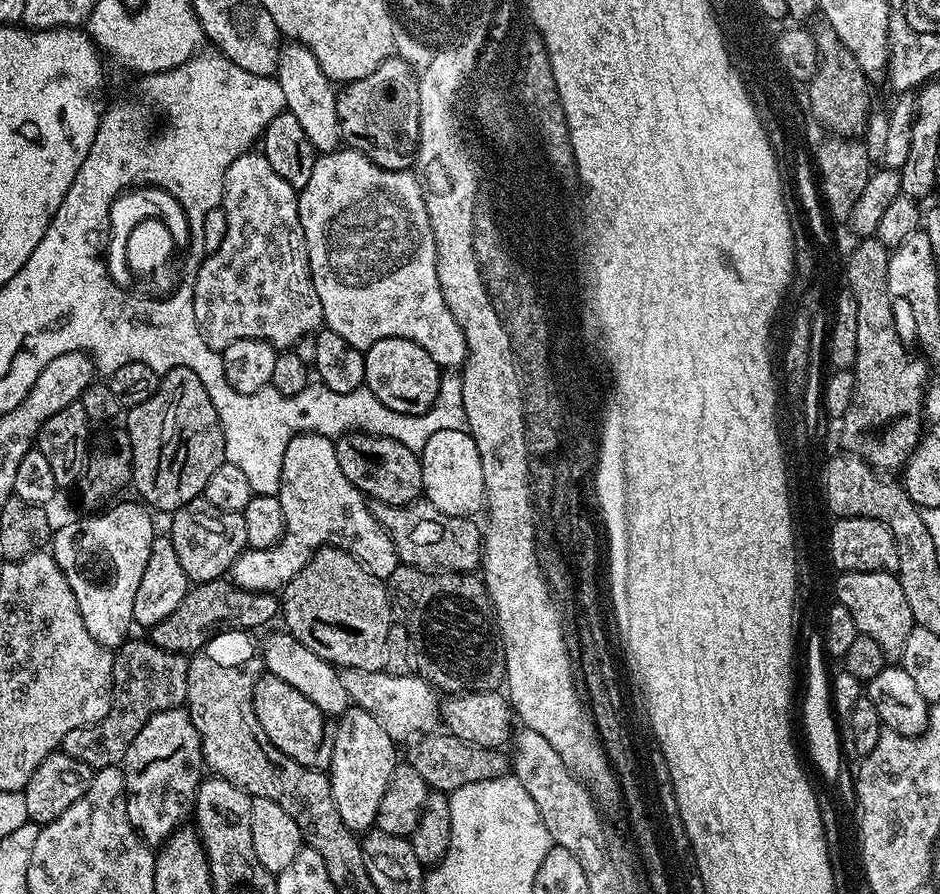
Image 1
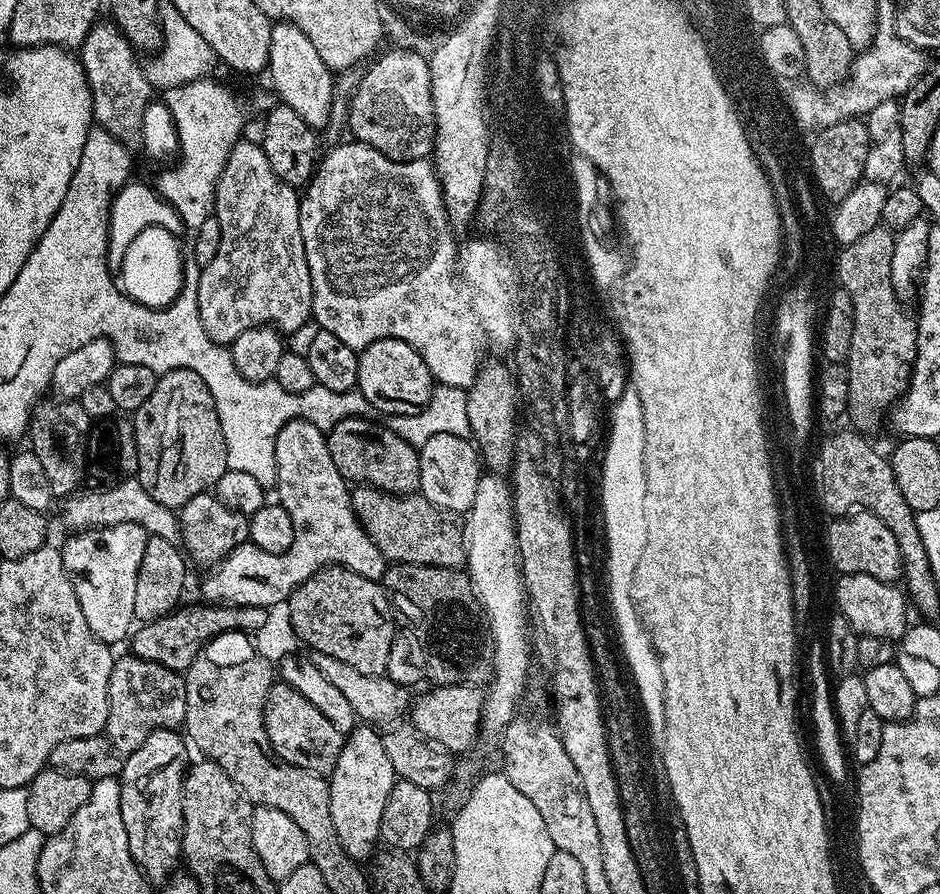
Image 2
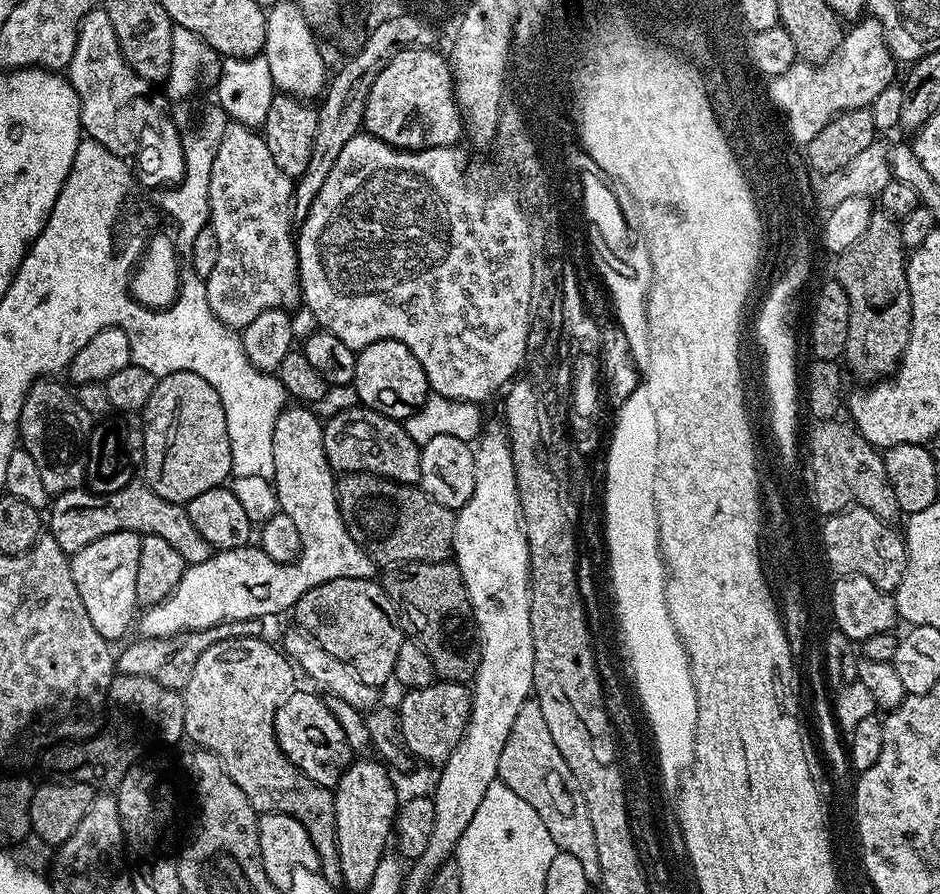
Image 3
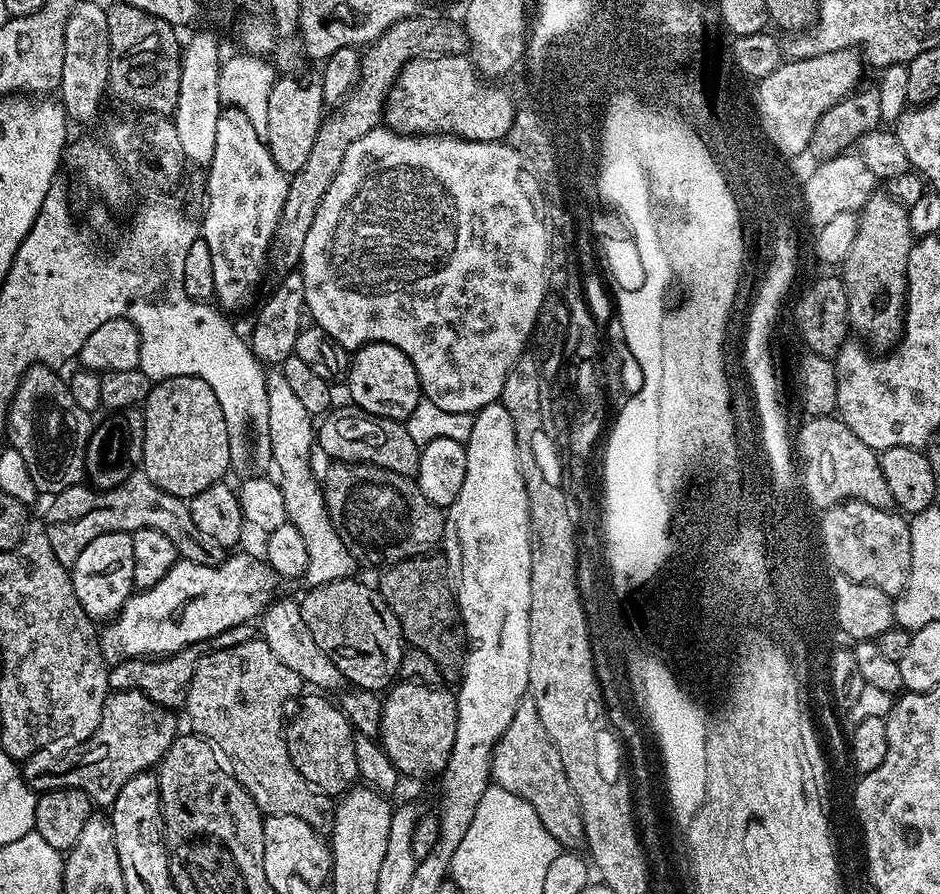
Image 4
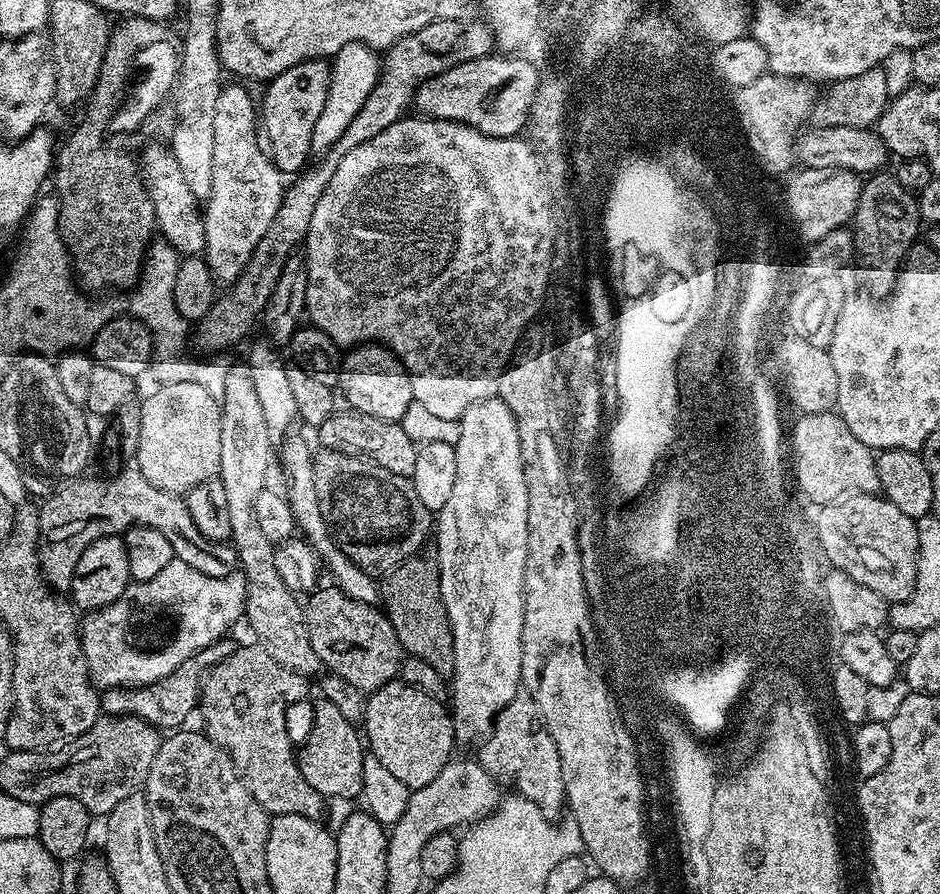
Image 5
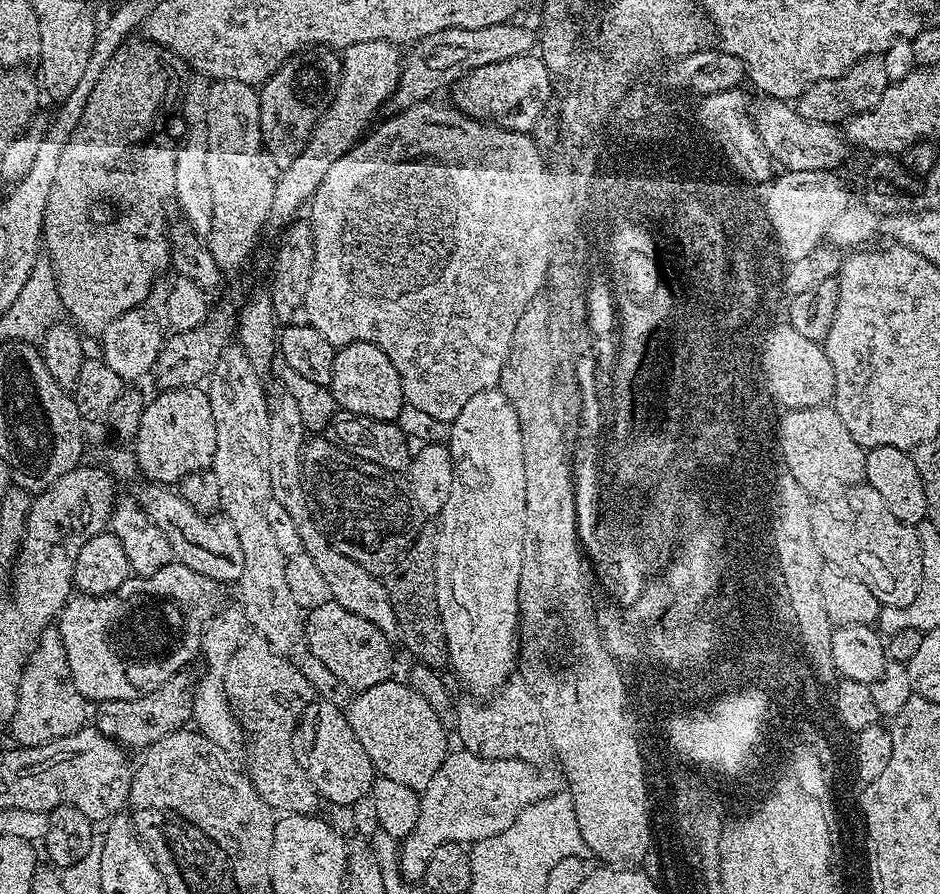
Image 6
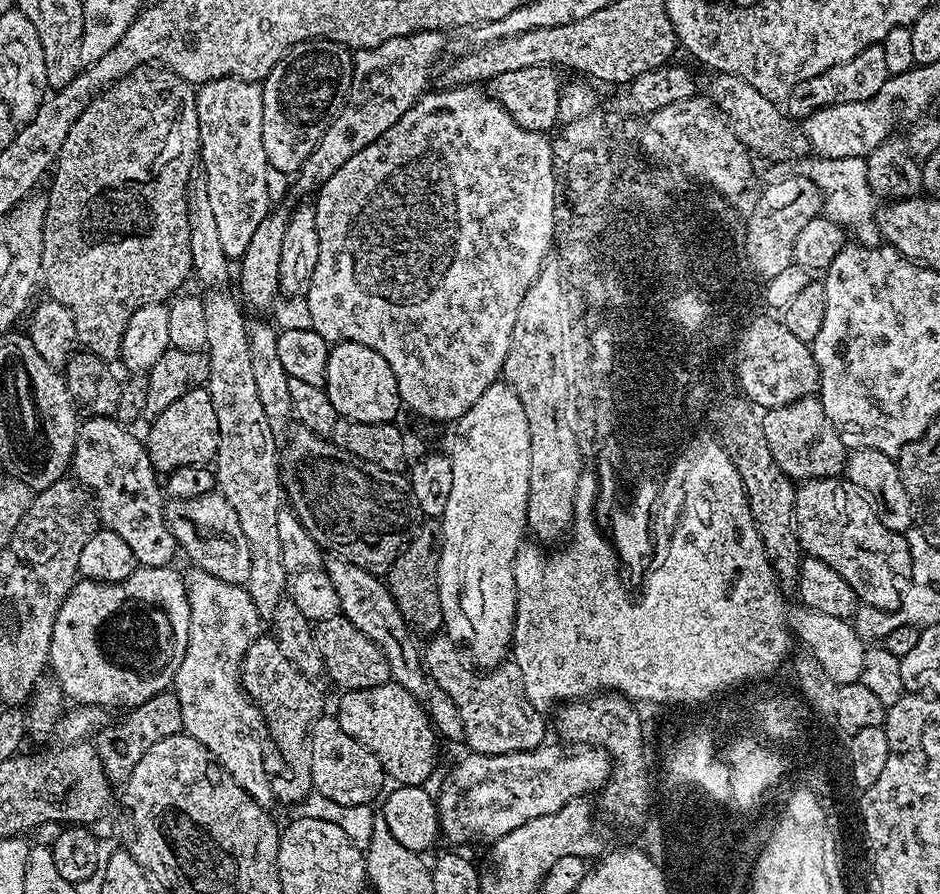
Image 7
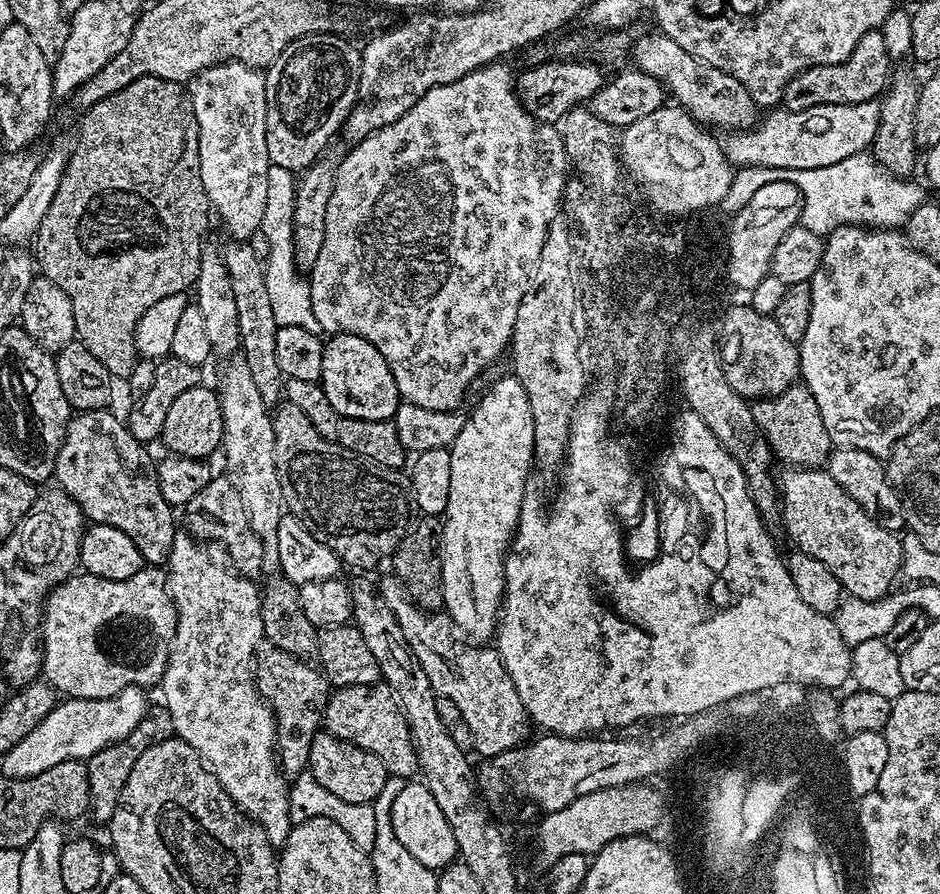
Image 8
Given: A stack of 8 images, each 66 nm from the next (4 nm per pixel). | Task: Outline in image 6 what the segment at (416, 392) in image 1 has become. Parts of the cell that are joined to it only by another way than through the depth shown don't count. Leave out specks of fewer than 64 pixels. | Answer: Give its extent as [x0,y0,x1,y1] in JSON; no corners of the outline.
[330,342,406,421]

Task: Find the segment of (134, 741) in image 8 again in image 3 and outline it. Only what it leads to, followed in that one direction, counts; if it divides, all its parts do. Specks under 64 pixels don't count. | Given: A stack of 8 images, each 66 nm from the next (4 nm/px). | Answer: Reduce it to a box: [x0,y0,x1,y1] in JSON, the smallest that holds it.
[114,620,262,690]

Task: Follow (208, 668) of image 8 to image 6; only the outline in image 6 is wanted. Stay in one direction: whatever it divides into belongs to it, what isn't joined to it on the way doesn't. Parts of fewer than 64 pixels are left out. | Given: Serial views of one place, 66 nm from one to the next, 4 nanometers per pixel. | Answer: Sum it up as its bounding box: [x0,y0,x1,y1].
[192,606,246,754]

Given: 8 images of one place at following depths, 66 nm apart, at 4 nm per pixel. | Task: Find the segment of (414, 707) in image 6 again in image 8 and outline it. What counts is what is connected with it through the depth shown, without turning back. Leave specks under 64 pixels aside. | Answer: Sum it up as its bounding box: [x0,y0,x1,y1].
[322,684,417,778]

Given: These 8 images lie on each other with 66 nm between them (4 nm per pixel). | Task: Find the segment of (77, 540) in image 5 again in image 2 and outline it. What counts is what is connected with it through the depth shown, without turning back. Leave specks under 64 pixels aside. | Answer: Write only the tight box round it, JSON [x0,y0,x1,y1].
[63,478,181,542]

